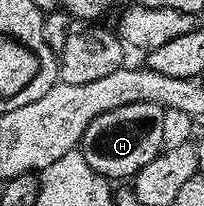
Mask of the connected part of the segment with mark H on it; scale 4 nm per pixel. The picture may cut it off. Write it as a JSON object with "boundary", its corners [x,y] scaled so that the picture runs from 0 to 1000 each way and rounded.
{"boundary":[[[681,495],[608,515],[588,544],[593,553],[549,534],[510,544],[500,563],[461,563],[461,583],[441,583],[441,602],[422,602],[422,641],[392,670],[382,723],[402,757],[422,757],[422,796],[441,796],[441,816],[461,816],[461,835],[480,835],[500,859],[534,874],[574,874],[569,864],[647,874],[662,869],[681,825],[716,816],[716,796],[735,796],[735,777],[755,777],[804,718],[794,563],[809,529],[750,495]]]}

